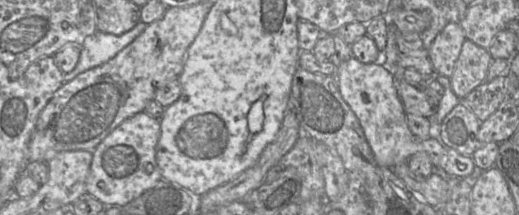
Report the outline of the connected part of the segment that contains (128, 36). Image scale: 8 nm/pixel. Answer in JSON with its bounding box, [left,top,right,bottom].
[64,21,147,82]

